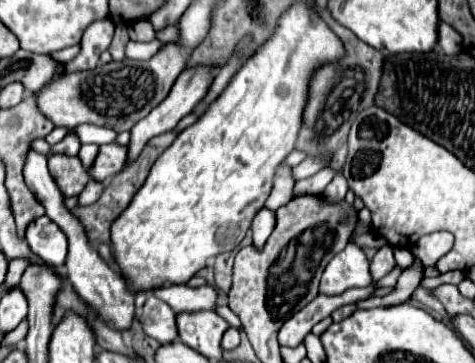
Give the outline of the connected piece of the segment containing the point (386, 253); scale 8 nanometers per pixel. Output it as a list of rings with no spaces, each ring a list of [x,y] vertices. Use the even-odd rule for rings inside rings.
[[[385,245],[381,247],[373,261],[371,261],[371,277],[373,277],[373,283],[381,281],[391,269],[395,267],[395,259],[393,259],[393,247],[391,245]]]

